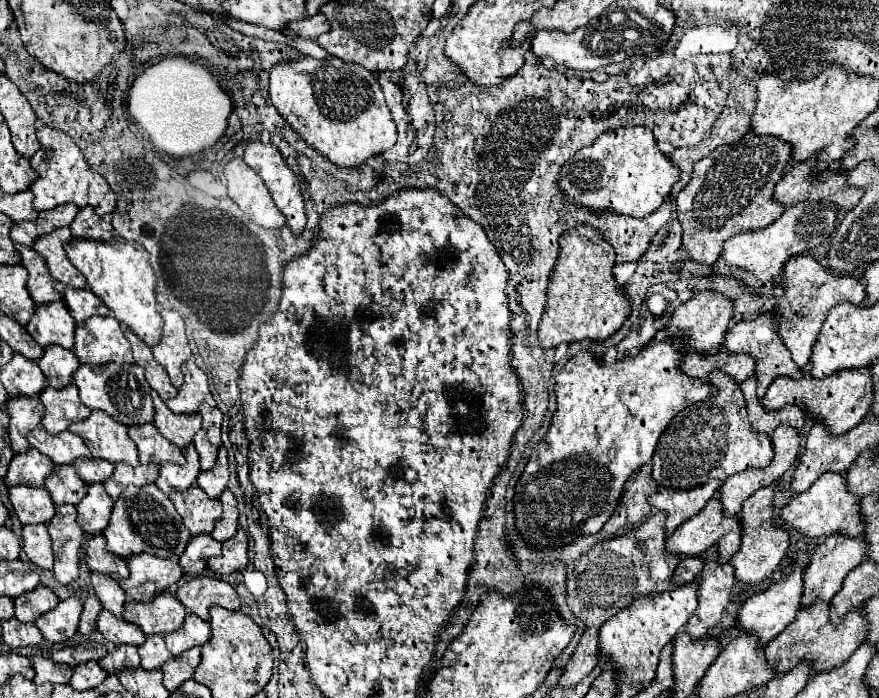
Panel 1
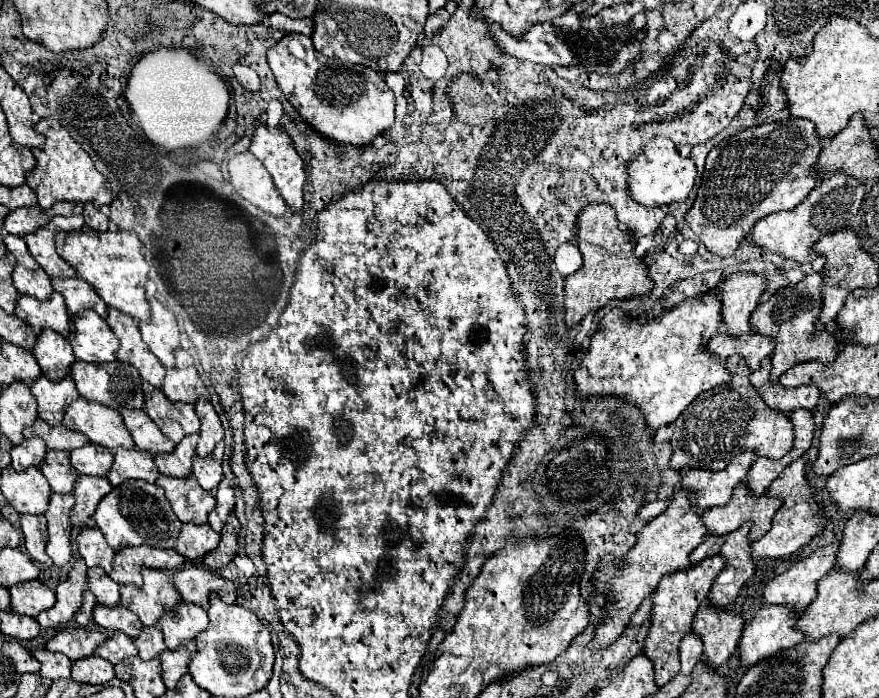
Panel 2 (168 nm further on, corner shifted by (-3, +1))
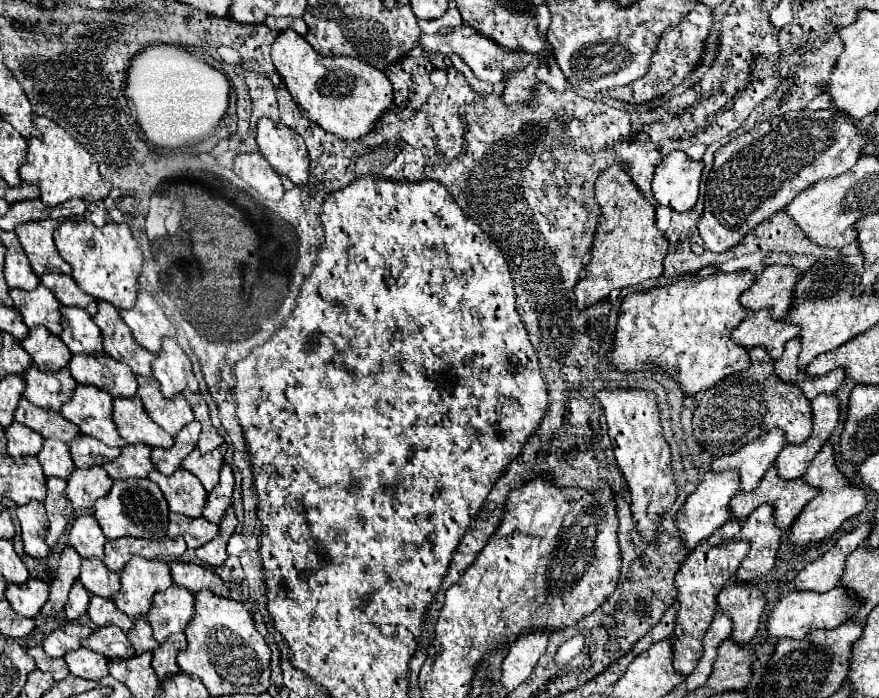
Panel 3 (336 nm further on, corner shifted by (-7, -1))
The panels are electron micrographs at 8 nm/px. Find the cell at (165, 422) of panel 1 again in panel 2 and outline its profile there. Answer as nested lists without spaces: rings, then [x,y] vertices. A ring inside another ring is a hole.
[[[148,382],[142,384],[142,392],[146,414],[174,444],[178,444],[184,436],[200,430],[200,420],[194,412],[194,404],[170,402],[160,388]]]

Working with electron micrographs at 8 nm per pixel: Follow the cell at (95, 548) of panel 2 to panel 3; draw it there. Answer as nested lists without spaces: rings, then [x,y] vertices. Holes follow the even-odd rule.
[[[92,516],[76,518],[68,532],[68,540],[82,558],[104,560],[106,536],[100,532],[100,524],[96,524],[96,520]]]

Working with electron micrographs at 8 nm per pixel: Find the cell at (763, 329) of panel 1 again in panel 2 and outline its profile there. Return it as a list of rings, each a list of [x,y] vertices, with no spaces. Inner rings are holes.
[[[812,272],[800,282],[776,292],[772,298],[760,304],[760,310],[756,310],[756,314],[752,314],[752,330],[776,338],[776,348],[772,352],[772,380],[778,380],[788,368],[796,366],[798,362],[832,362],[846,342],[846,336],[836,322],[828,322],[828,326],[816,330],[816,322],[822,310],[822,284],[822,272]]]

